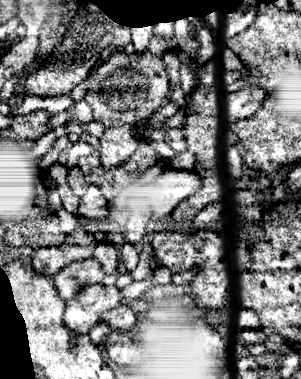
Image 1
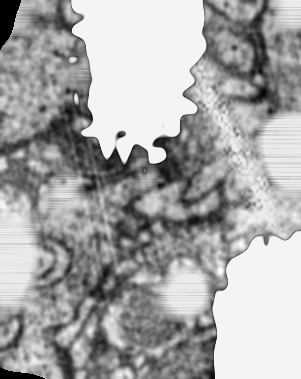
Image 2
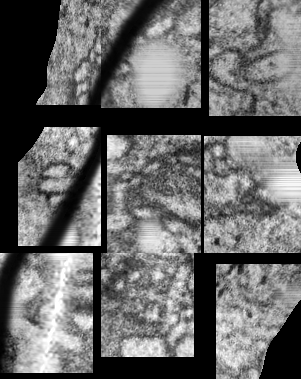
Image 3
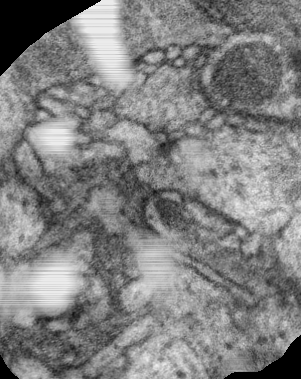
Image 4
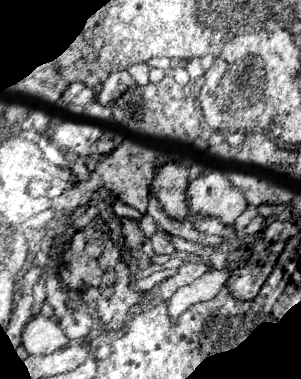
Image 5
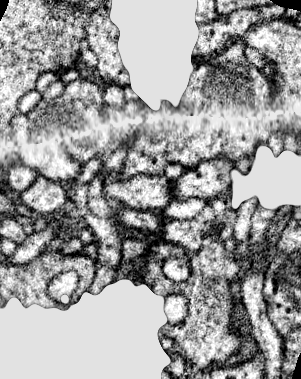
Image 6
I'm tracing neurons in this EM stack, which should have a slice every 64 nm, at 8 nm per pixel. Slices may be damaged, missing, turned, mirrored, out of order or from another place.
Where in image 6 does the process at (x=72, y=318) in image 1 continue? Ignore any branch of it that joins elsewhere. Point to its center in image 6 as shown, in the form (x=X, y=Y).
(x=44, y=197)

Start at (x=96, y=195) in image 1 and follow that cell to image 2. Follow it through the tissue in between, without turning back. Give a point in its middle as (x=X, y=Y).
(x=241, y=220)

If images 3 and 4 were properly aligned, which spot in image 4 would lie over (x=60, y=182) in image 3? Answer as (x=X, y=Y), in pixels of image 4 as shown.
(x=61, y=106)

